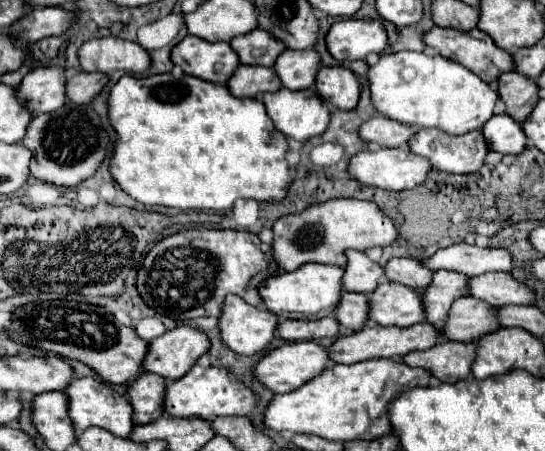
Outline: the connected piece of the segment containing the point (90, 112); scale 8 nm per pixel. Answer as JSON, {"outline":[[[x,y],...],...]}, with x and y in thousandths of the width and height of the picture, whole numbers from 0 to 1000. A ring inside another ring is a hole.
{"outline":[[[119,231],[108,248],[72,253],[42,306],[42,319],[61,337],[57,390],[101,412],[141,412],[167,395],[185,359],[200,346],[211,310],[211,288],[171,239]]]}

